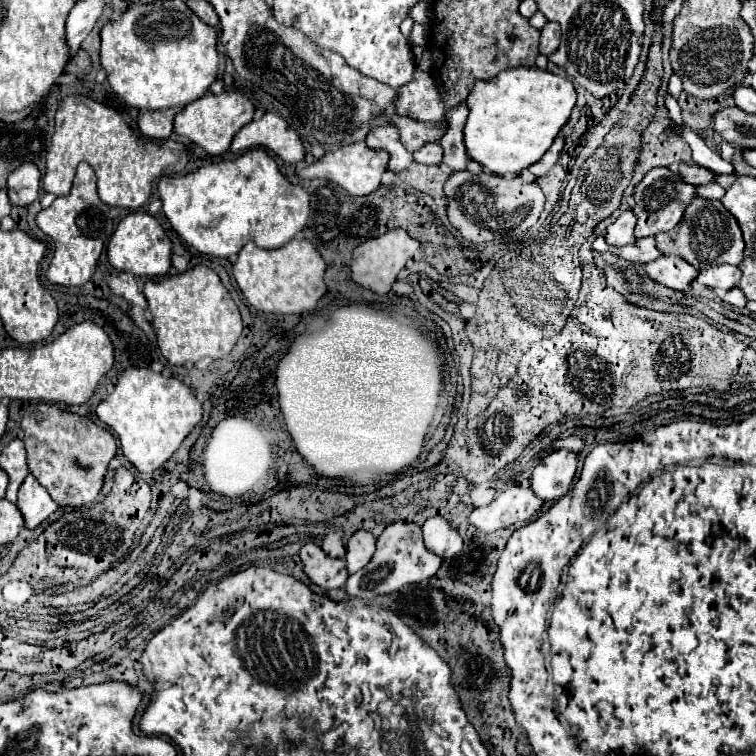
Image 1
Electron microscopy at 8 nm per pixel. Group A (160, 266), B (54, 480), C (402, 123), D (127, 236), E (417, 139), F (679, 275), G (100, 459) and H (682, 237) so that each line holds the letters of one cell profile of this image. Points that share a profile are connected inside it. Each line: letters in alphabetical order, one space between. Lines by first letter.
A D
B G
C E
F
H

